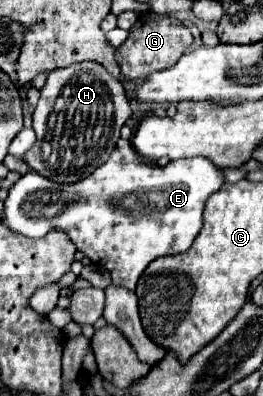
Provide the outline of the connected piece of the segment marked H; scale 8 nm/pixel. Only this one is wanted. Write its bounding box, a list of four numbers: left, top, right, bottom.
[23,62,131,184]

